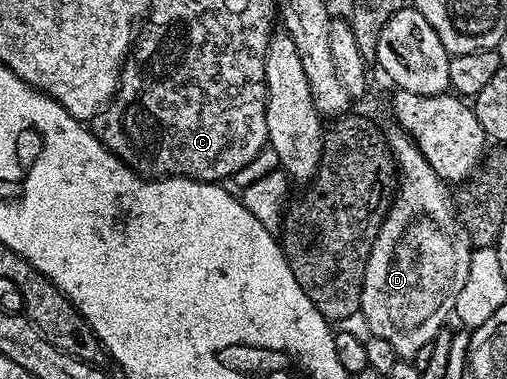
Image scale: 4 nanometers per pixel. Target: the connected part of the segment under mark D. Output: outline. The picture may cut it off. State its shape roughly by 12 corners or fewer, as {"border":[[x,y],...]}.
{"border":[[399,130],[398,187],[360,312],[416,358],[453,315],[473,247],[449,185]]}

